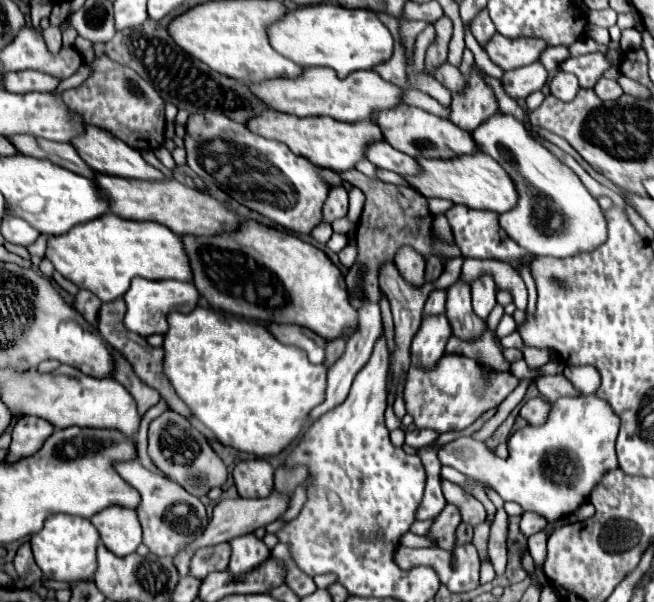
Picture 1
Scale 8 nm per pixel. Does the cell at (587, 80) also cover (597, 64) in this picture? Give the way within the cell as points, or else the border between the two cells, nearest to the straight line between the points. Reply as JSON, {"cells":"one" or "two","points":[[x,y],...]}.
{"cells":"one","points":[[593,74]]}

